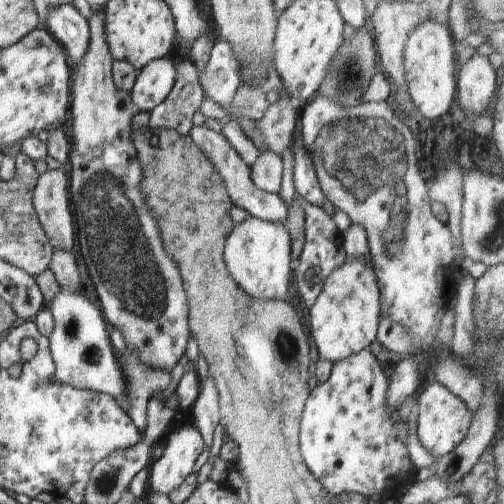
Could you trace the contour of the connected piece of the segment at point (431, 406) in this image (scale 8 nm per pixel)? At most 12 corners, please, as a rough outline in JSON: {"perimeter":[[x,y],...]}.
{"perimeter":[[431,377],[416,396],[419,443],[438,458],[464,440],[473,414]]}

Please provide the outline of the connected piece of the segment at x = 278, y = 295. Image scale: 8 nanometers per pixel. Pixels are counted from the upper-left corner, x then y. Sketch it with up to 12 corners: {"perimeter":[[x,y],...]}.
{"perimeter":[[248,215],[223,259],[250,297],[284,301],[293,270],[283,223]]}

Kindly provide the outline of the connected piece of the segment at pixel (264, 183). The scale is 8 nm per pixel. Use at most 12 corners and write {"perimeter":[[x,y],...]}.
{"perimeter":[[262,151],[250,167],[252,182],[267,193],[278,193],[283,162]]}

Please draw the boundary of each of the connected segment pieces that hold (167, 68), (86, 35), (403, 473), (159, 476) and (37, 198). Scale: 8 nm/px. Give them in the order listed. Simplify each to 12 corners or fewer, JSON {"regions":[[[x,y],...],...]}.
{"regions":[[[175,60],[143,66],[130,92],[150,113],[170,94]],[[72,3],[51,8],[43,25],[75,70],[91,37]],[[367,347],[309,390],[299,451],[335,497],[417,480]],[[195,425],[168,436],[150,490],[168,495],[207,445]],[[64,169],[39,175],[33,207],[53,250],[74,246]]]}

